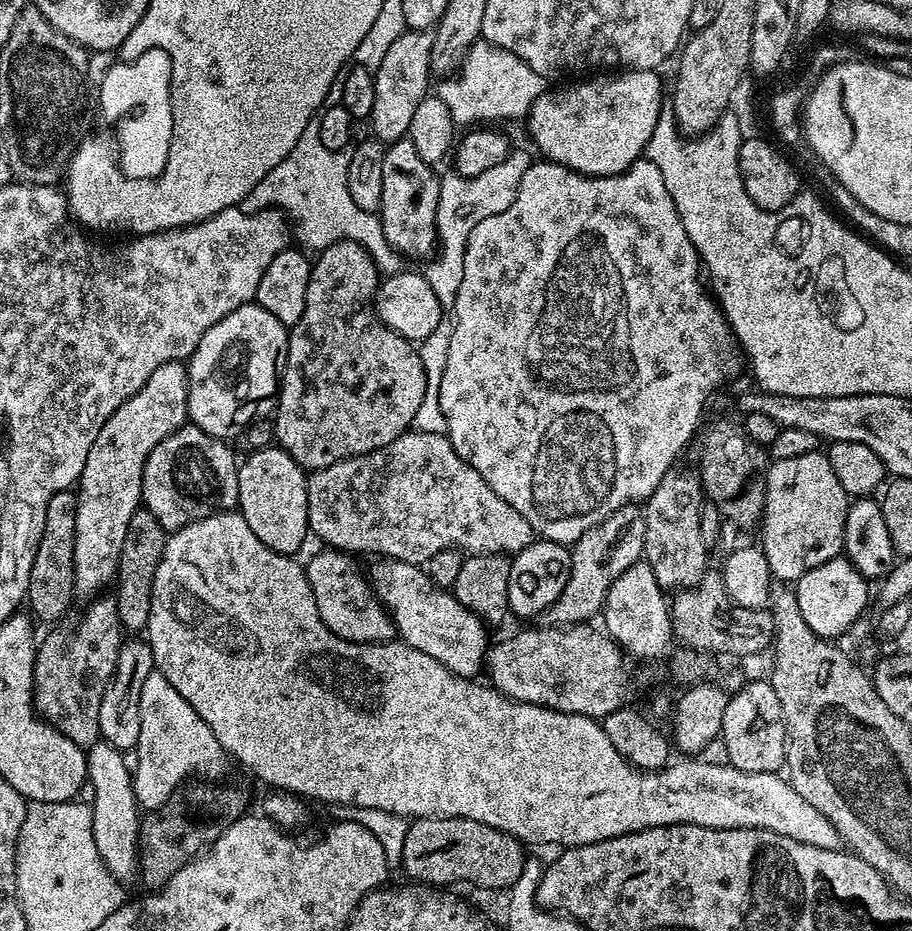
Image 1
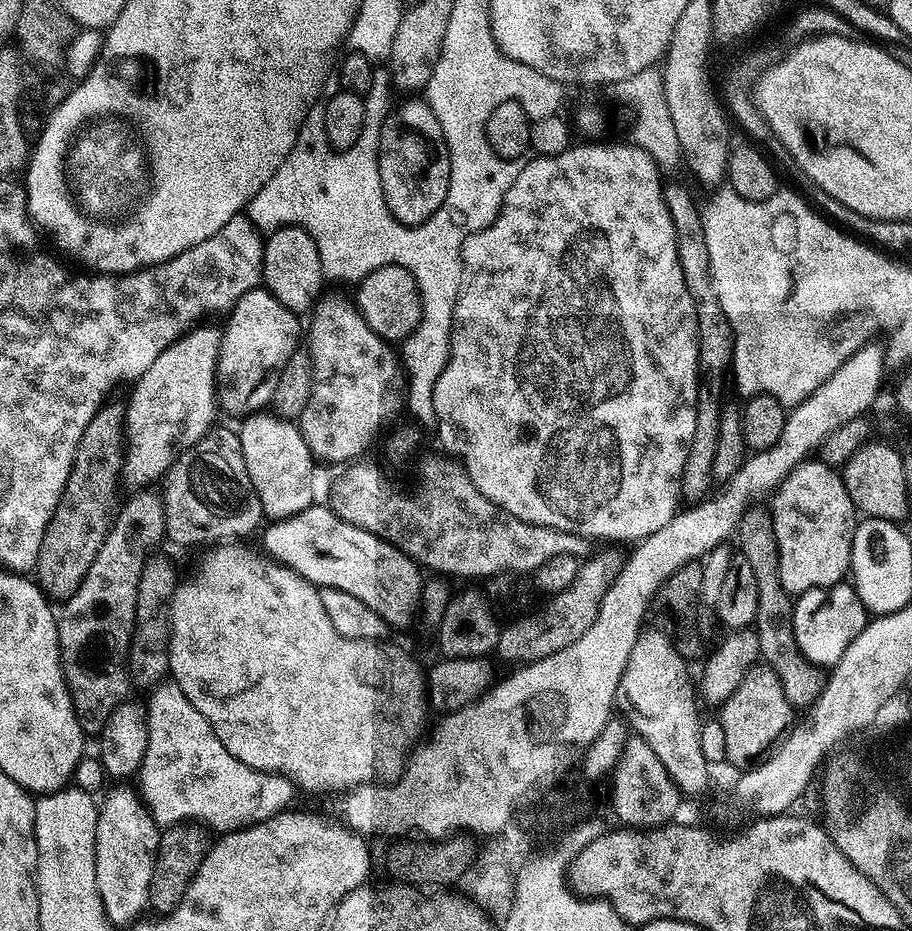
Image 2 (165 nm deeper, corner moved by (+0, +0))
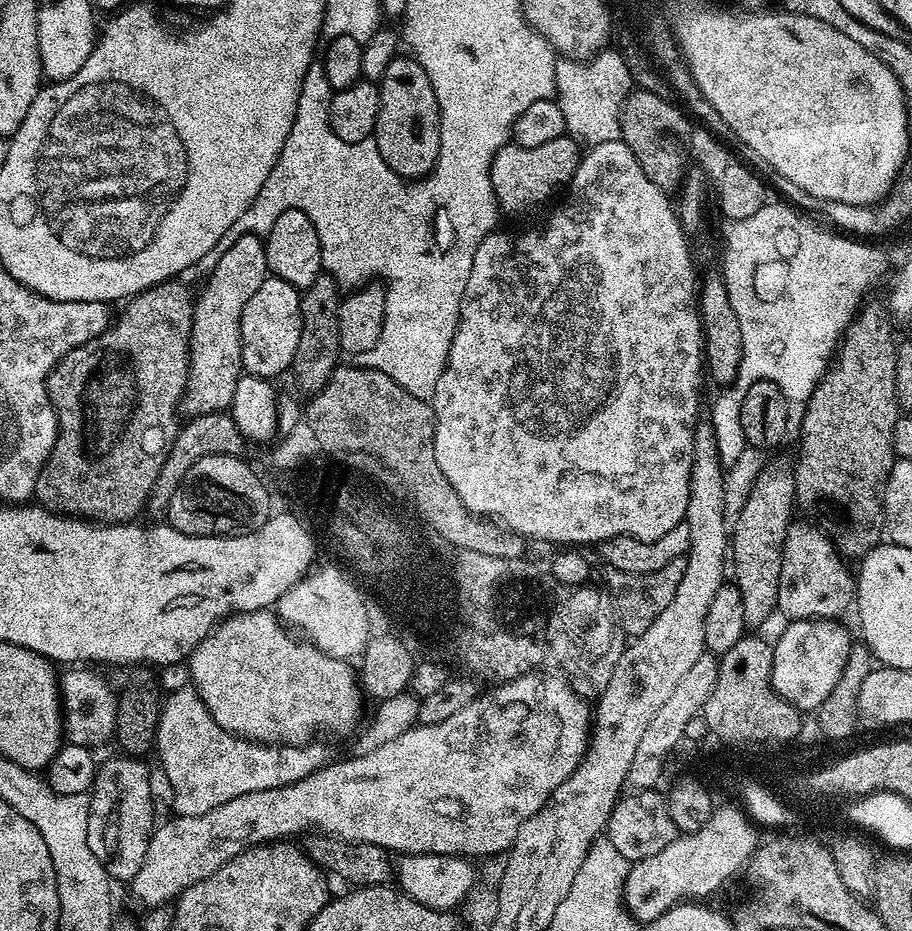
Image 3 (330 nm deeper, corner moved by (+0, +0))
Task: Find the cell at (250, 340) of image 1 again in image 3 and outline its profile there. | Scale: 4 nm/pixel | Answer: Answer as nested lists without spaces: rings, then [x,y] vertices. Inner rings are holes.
[[[269,275],[258,286],[254,294],[250,294],[250,302],[246,302],[246,310],[242,310],[242,366],[249,376],[261,376],[263,380],[272,380],[287,373],[292,366],[292,359],[298,350],[298,338],[302,334],[302,314],[300,313],[301,289],[282,278]]]

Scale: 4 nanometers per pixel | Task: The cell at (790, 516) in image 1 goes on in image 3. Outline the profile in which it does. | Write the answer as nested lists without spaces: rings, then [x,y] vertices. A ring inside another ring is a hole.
[[[794,522],[788,527],[786,542],[784,543],[784,561],[782,574],[778,582],[778,602],[776,607],[779,615],[788,616],[789,621],[794,620],[834,620],[843,617],[847,608],[851,609],[856,595],[856,585],[853,573],[848,573],[848,568],[842,559],[836,545],[829,537],[829,533],[821,530],[815,524],[800,524]]]

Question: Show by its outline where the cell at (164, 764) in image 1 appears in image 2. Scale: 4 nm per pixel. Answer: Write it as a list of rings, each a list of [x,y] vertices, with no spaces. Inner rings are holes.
[[[163,682],[154,688],[148,697],[148,737],[146,754],[142,758],[138,773],[138,792],[154,822],[160,825],[161,829],[195,822],[209,829],[217,828],[217,833],[223,834],[268,820],[291,805],[288,803],[291,802],[292,795],[297,795],[298,792],[296,785],[288,777],[279,776],[276,772],[254,770],[246,766],[246,762],[238,762],[238,758],[234,758],[234,754],[230,754],[230,750],[226,750],[226,746],[218,742],[218,734],[214,734],[212,723],[202,718],[202,714],[194,710],[194,706],[190,706],[186,694],[182,694],[178,685]]]

